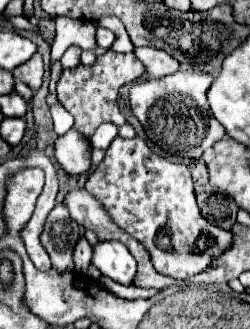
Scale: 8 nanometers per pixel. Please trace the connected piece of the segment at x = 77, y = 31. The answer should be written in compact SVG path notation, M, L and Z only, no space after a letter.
M57 16L55 24L57 24L57 32L51 44L51 60L61 58L61 54L73 44L81 46L83 50L93 50L96 55L104 54L107 50L97 46L95 26L89 20L73 20L67 16Z

